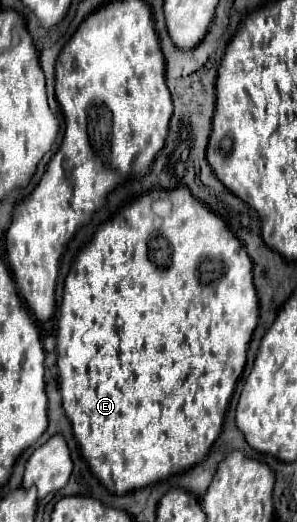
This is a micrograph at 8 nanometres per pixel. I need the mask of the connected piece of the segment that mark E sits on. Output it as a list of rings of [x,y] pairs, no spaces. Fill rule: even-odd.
[[[177,187],[173,191],[145,193],[131,205],[125,205],[113,219],[103,223],[93,235],[91,243],[79,253],[71,265],[65,285],[63,285],[63,303],[57,317],[57,367],[59,367],[59,391],[63,399],[63,409],[71,421],[75,439],[81,447],[85,461],[89,463],[93,475],[107,487],[113,495],[125,495],[131,489],[141,489],[157,481],[167,479],[169,475],[181,473],[197,465],[217,439],[223,417],[233,395],[235,383],[243,373],[247,359],[247,345],[259,321],[259,303],[253,287],[253,263],[247,251],[241,251],[241,241],[229,231],[227,223],[203,207],[187,187]],[[155,199],[169,199],[173,213],[169,219],[159,221],[151,213],[151,203]]]

